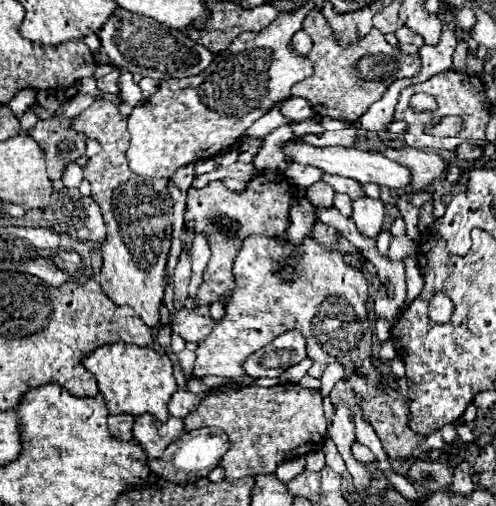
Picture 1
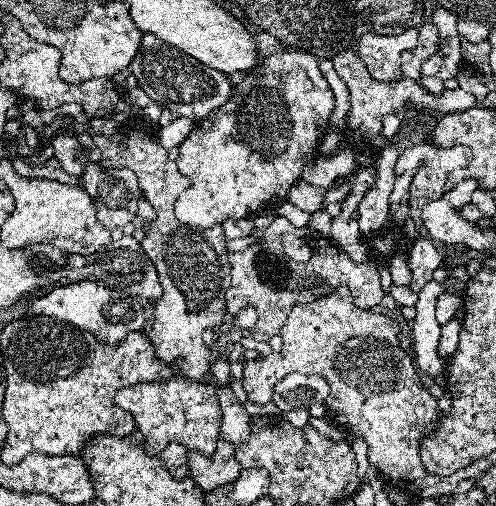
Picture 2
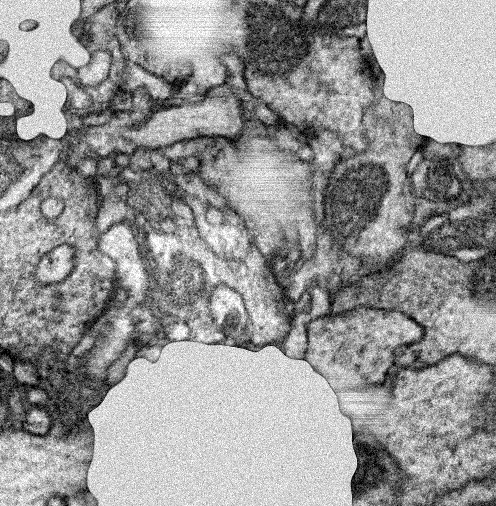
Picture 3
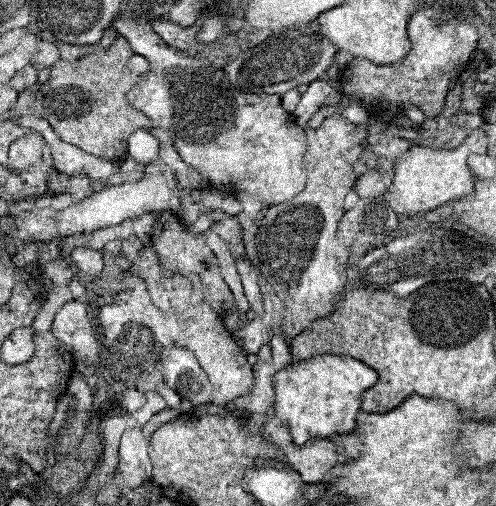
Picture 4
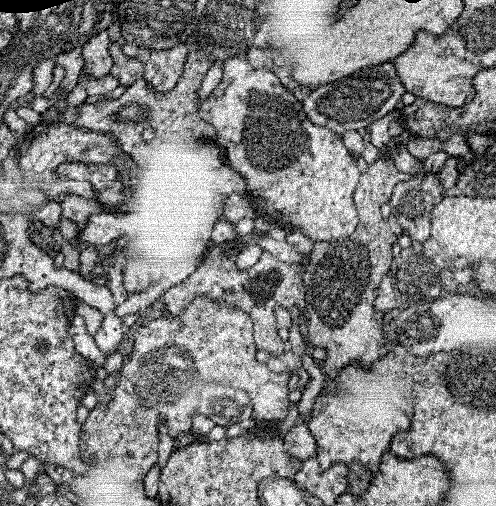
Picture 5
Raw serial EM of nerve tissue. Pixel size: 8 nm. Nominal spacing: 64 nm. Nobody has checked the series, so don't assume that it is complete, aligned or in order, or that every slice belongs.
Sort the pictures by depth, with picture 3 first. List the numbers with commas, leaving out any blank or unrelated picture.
3, 4, 1, 5, 2

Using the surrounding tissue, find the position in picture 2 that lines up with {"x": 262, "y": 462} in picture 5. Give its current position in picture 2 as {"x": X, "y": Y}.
{"x": 267, "y": 451}

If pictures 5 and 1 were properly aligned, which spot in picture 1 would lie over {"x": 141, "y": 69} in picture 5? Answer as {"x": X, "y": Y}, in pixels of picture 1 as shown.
{"x": 375, "y": 25}

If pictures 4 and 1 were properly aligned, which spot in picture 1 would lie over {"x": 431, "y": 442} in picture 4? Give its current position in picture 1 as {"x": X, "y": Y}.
{"x": 34, "y": 428}

